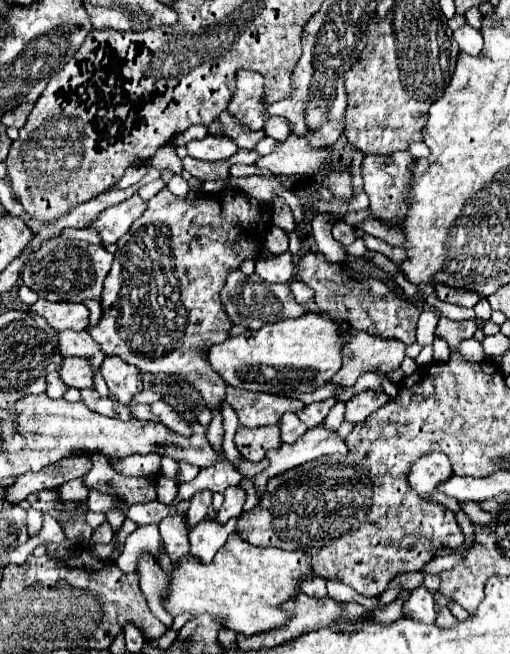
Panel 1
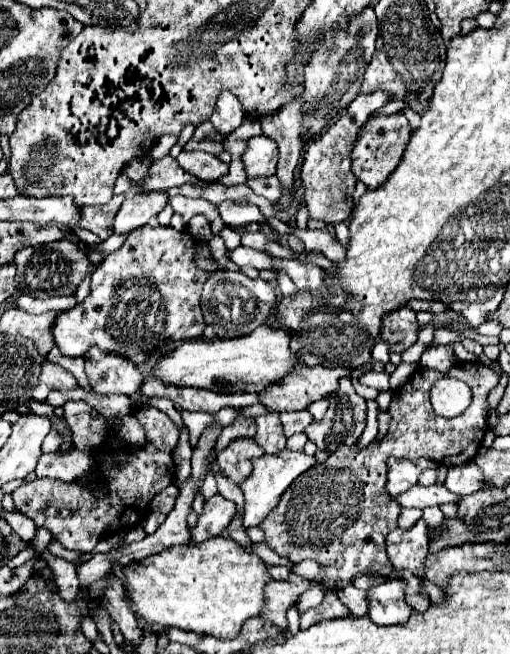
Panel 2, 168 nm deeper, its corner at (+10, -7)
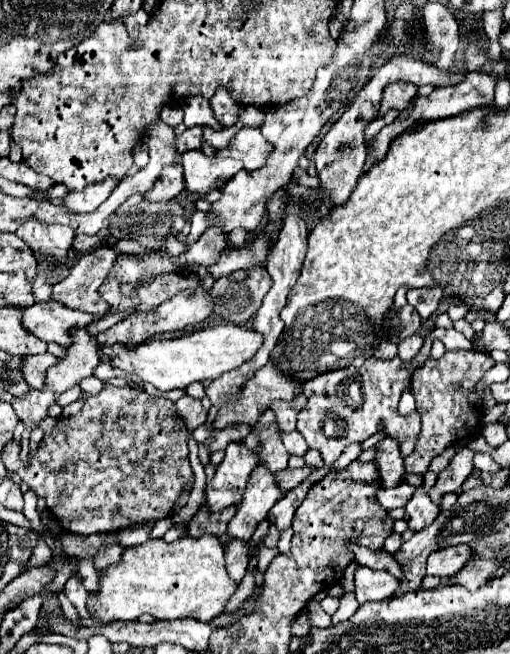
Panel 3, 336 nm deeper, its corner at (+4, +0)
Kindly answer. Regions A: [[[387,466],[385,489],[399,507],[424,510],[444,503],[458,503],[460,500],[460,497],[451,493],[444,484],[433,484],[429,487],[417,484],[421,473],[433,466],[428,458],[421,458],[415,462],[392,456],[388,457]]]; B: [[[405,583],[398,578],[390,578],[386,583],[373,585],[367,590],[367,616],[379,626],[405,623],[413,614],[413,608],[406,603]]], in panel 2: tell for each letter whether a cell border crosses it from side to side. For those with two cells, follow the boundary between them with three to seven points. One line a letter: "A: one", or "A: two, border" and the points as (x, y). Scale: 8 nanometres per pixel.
A: two, border (416, 484), (404, 491), (392, 498)
B: one

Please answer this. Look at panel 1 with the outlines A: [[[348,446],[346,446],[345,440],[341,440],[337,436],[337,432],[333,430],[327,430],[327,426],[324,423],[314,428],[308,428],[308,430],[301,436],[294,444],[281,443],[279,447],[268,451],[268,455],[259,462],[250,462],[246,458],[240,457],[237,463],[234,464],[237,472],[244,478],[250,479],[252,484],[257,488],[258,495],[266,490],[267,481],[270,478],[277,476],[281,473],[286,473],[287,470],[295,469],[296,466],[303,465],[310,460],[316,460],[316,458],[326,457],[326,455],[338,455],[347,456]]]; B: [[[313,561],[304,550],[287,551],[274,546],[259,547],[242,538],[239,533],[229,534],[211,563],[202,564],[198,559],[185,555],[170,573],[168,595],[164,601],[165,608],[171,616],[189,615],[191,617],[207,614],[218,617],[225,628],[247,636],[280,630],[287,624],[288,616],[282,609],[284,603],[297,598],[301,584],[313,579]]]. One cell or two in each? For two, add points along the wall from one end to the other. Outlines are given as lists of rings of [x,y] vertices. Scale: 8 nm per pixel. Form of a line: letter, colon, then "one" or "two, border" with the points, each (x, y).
A: two, border (266, 457), (267, 464), (250, 479)
B: one

